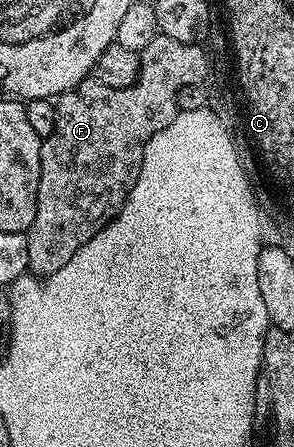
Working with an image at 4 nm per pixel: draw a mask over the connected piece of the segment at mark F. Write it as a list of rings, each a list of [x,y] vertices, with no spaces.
[[[161,33],[156,37],[152,37],[152,41],[148,41],[148,45],[140,54],[142,56],[142,60],[140,61],[140,73],[138,74],[138,80],[132,85],[128,85],[124,89],[108,89],[108,85],[100,85],[94,78],[87,77],[72,89],[68,89],[64,94],[57,96],[56,129],[49,137],[42,141],[42,148],[40,149],[40,185],[36,193],[36,217],[32,217],[32,225],[29,231],[25,232],[26,240],[28,241],[29,270],[33,272],[35,276],[45,277],[47,275],[57,275],[65,272],[68,261],[72,261],[72,257],[75,253],[88,241],[92,241],[92,237],[96,237],[98,230],[106,226],[106,224],[117,215],[119,209],[124,205],[124,201],[128,197],[132,185],[136,185],[136,177],[140,177],[142,149],[145,143],[147,143],[153,135],[160,133],[160,129],[164,129],[178,116],[180,110],[178,94],[180,94],[185,87],[194,87],[197,83],[201,83],[201,85],[205,84],[211,75],[210,67],[206,60],[202,59],[201,51],[197,51],[197,48],[184,47],[181,44],[174,43],[174,39]]]

